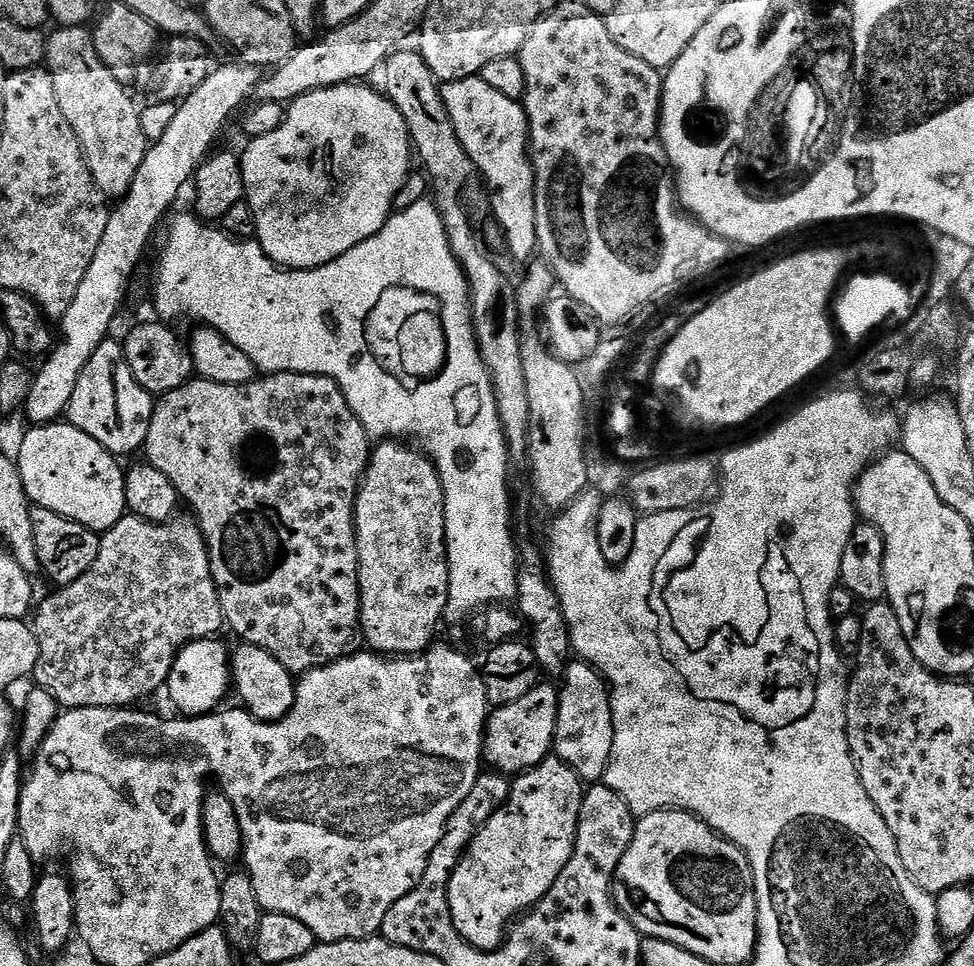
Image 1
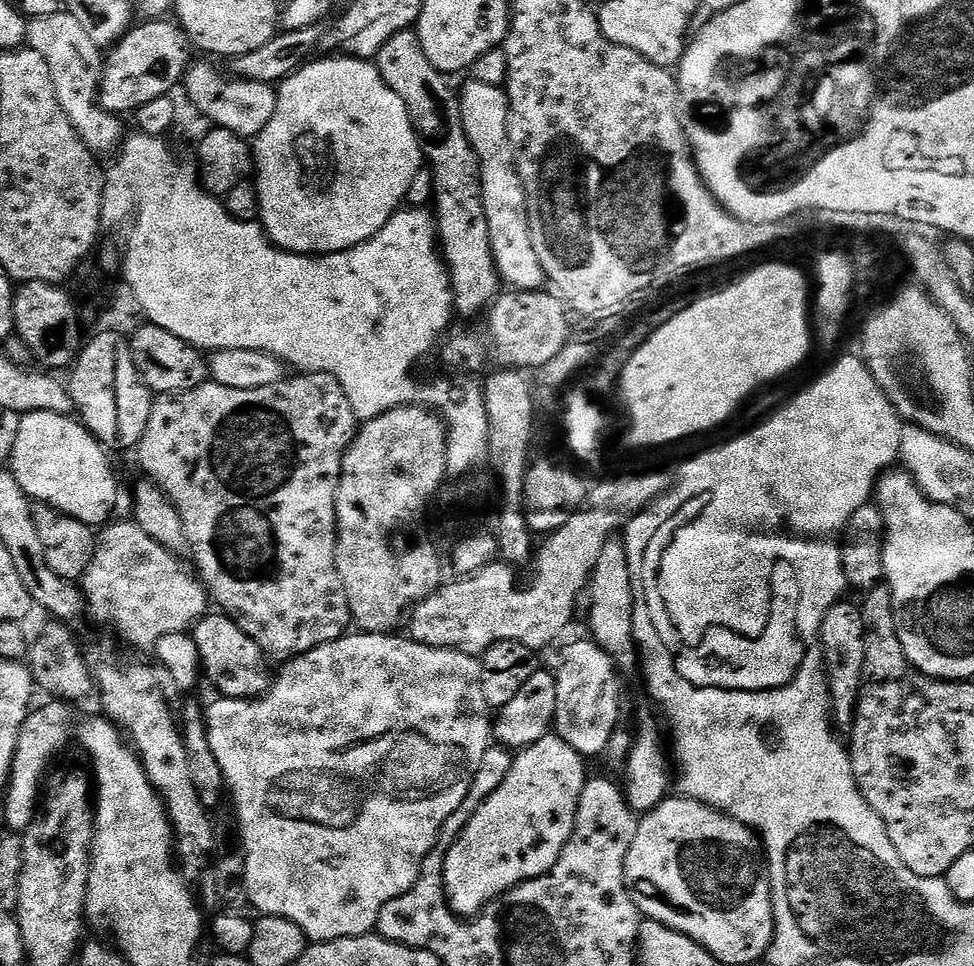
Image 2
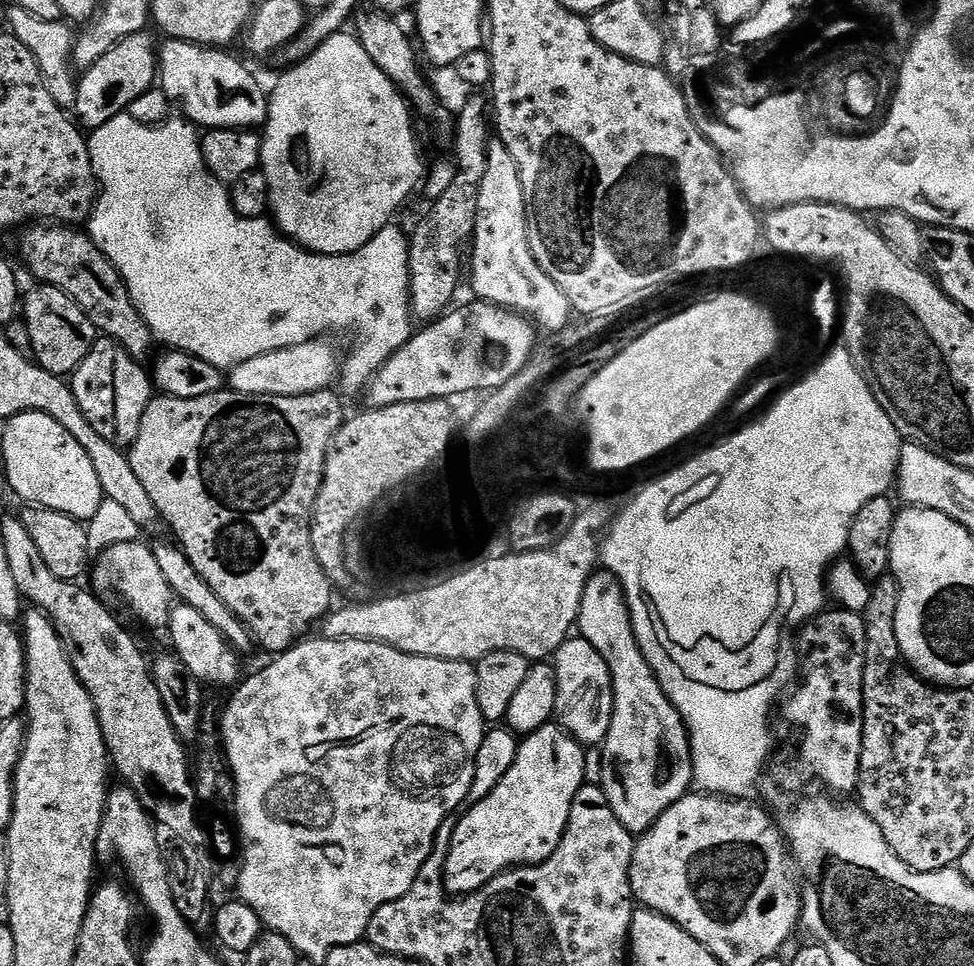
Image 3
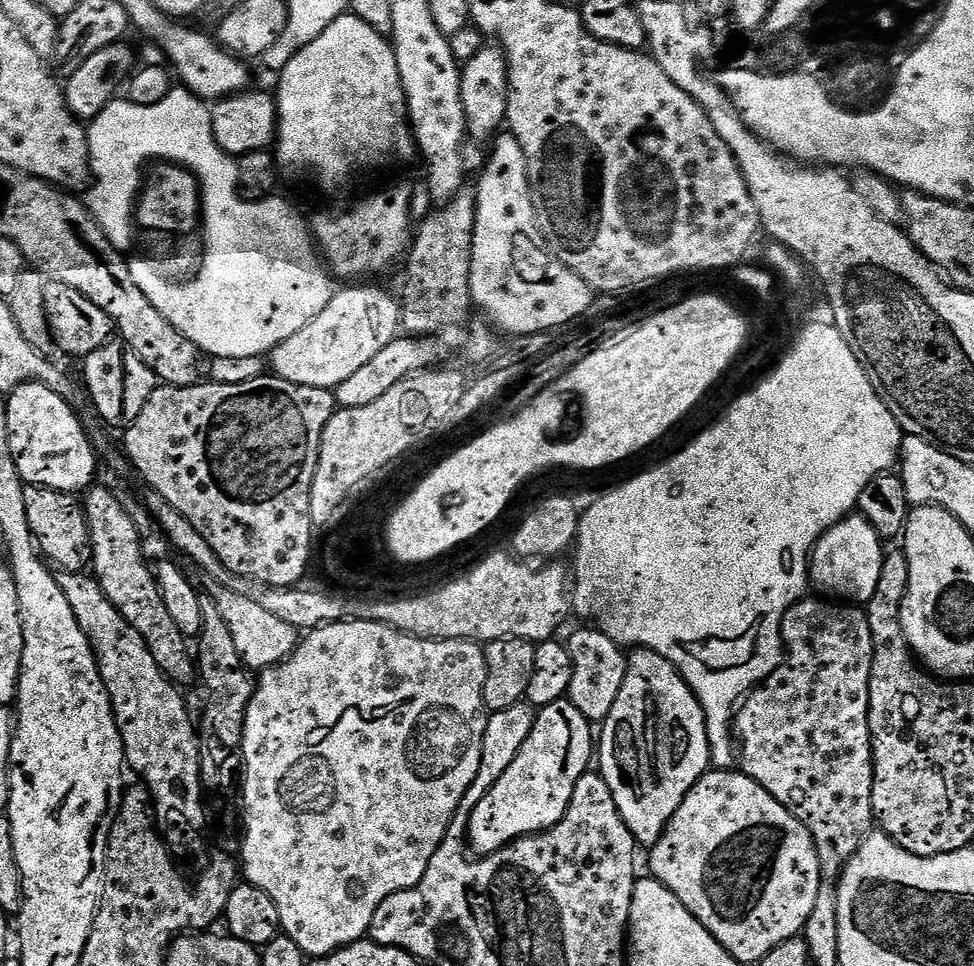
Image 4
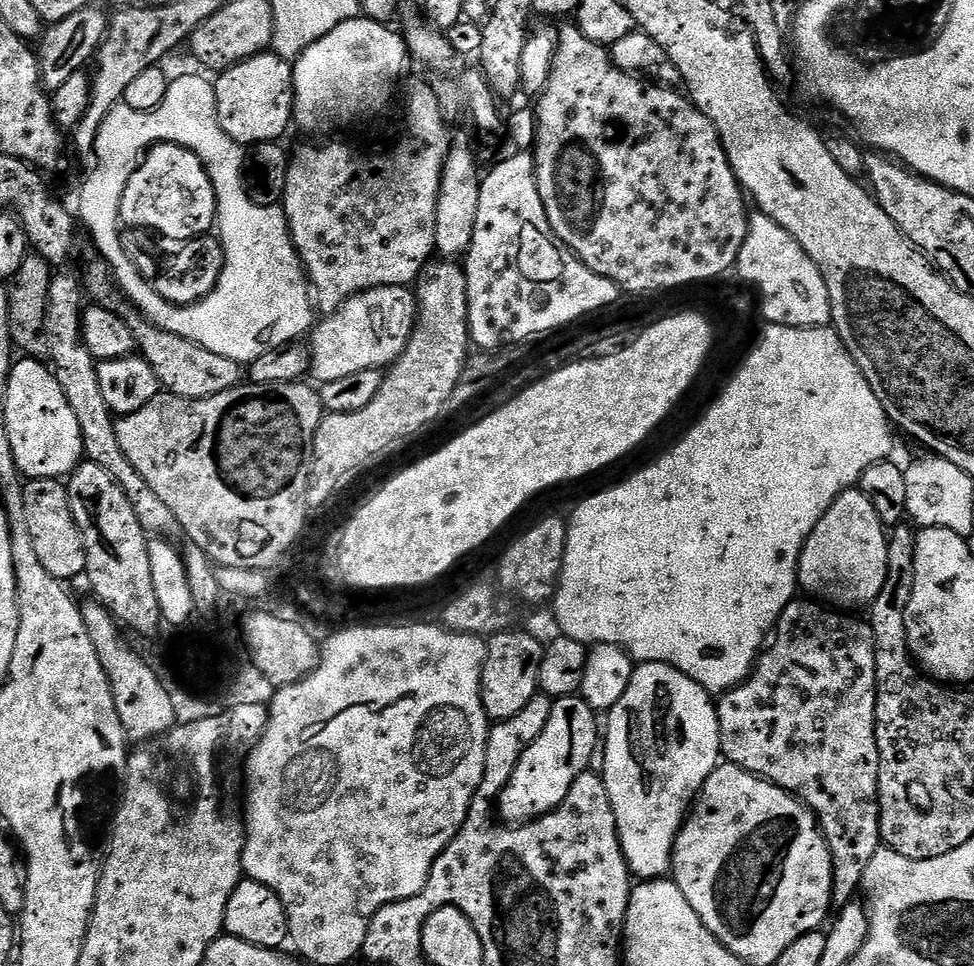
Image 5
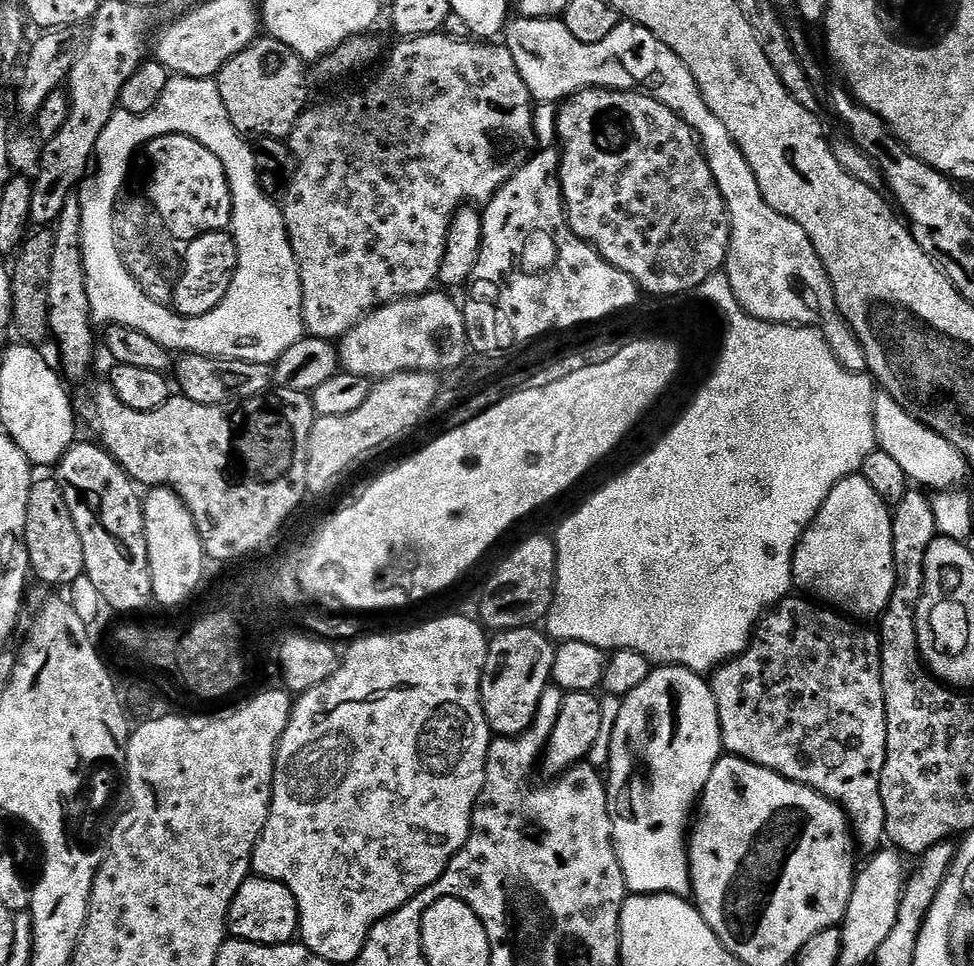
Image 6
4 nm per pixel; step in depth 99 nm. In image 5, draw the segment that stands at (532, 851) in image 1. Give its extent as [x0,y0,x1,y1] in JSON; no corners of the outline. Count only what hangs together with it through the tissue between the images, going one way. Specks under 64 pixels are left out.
[498,694,598,826]

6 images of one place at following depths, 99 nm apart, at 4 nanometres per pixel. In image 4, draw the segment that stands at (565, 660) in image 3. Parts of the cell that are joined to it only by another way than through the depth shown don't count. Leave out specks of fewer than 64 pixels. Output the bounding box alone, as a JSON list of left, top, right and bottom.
[566,626,628,722]

